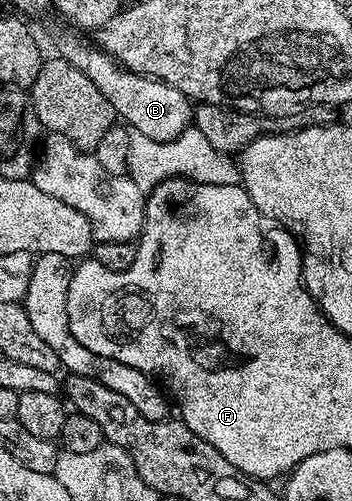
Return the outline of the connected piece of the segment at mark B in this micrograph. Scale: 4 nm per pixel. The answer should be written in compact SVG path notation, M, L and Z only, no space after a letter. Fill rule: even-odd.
M70 32L58 42L57 57L63 58L74 68L80 69L92 84L99 89L108 104L112 105L115 115L131 129L141 132L151 140L170 141L177 139L193 121L193 103L179 89L158 78L150 78L145 74L132 73L126 67L119 65L104 53L93 41L82 42L83 35Z

